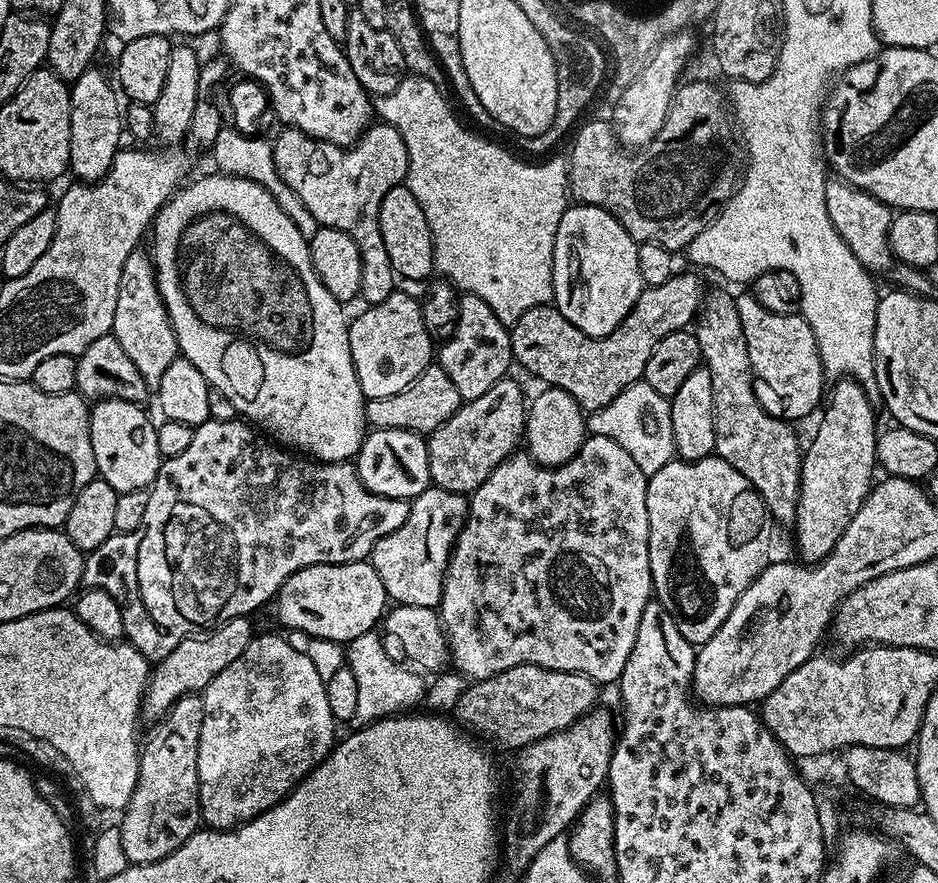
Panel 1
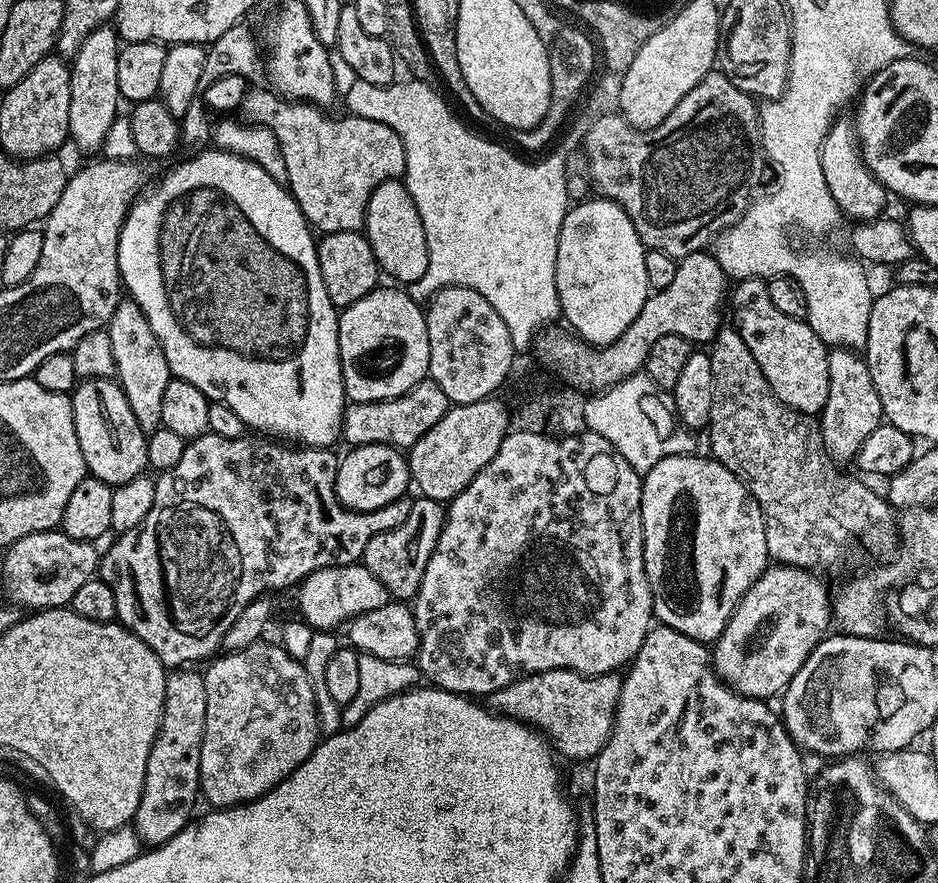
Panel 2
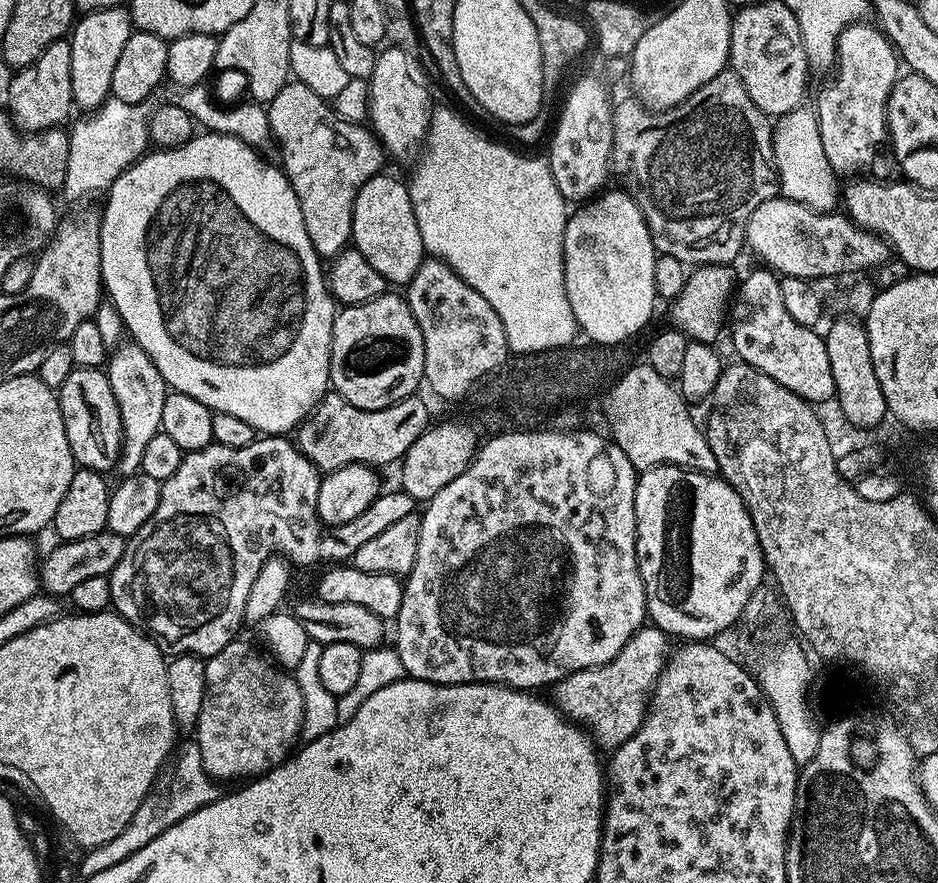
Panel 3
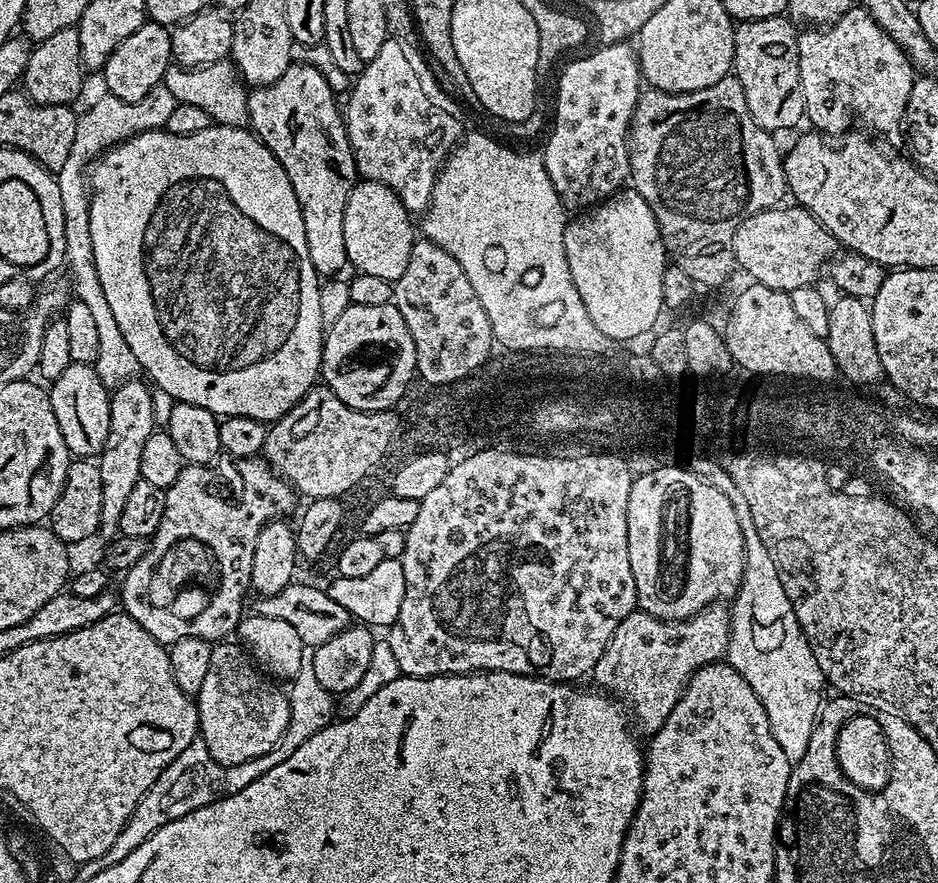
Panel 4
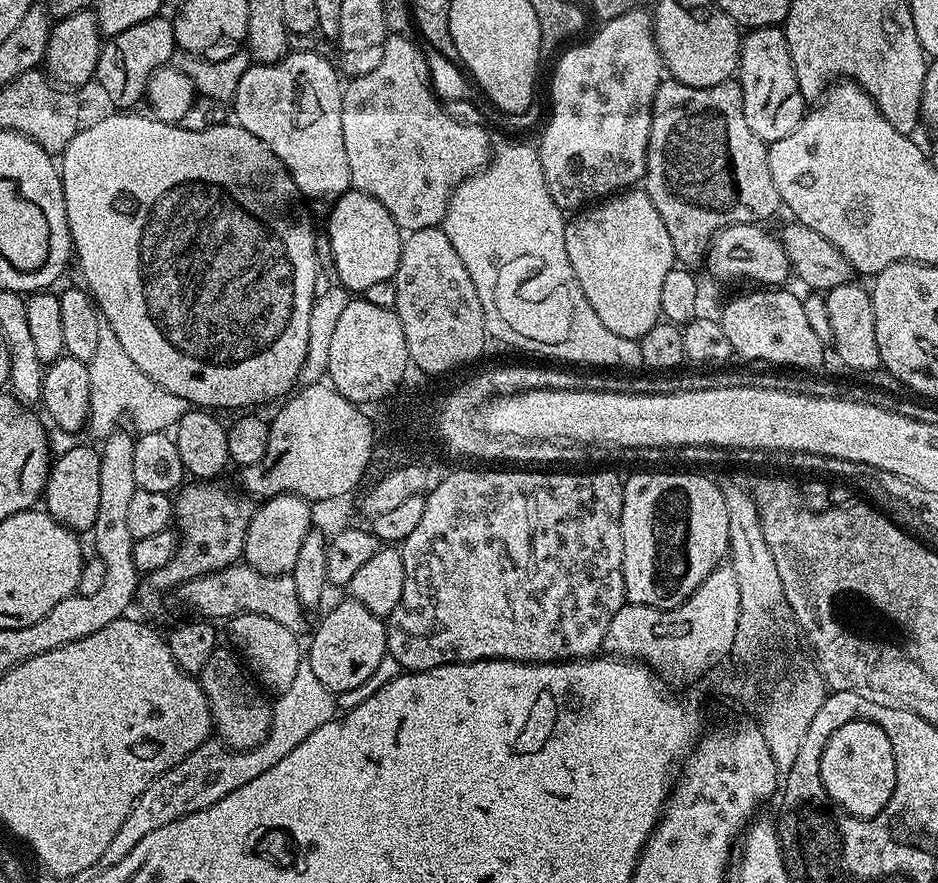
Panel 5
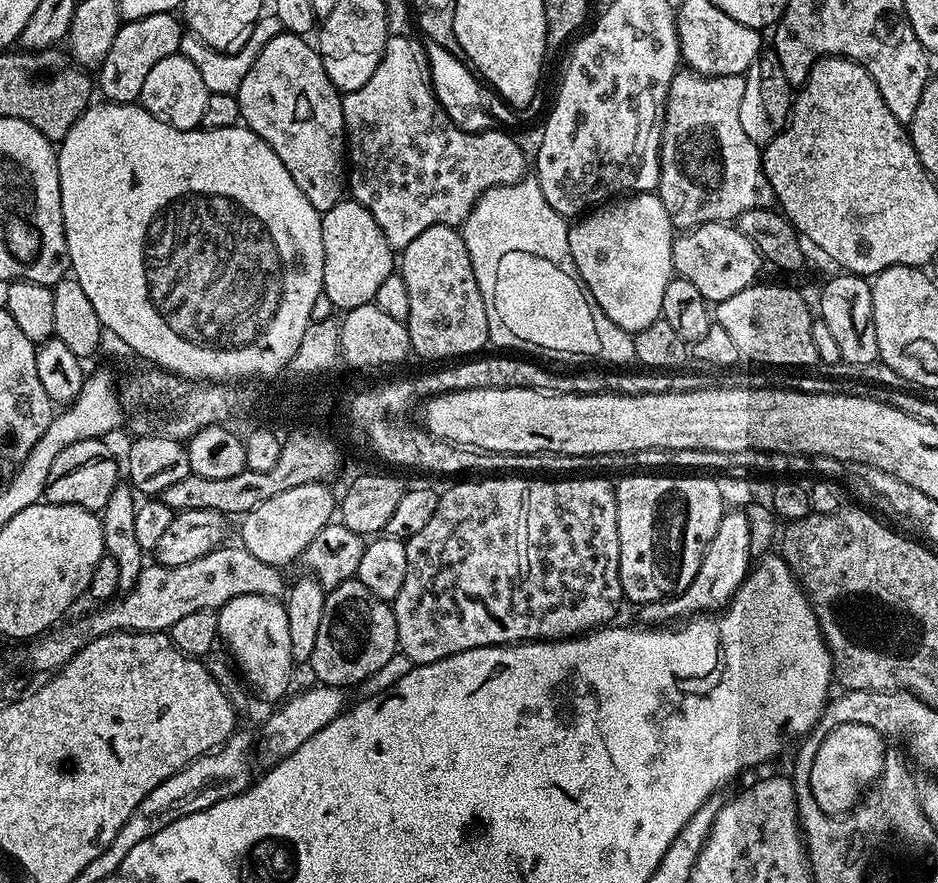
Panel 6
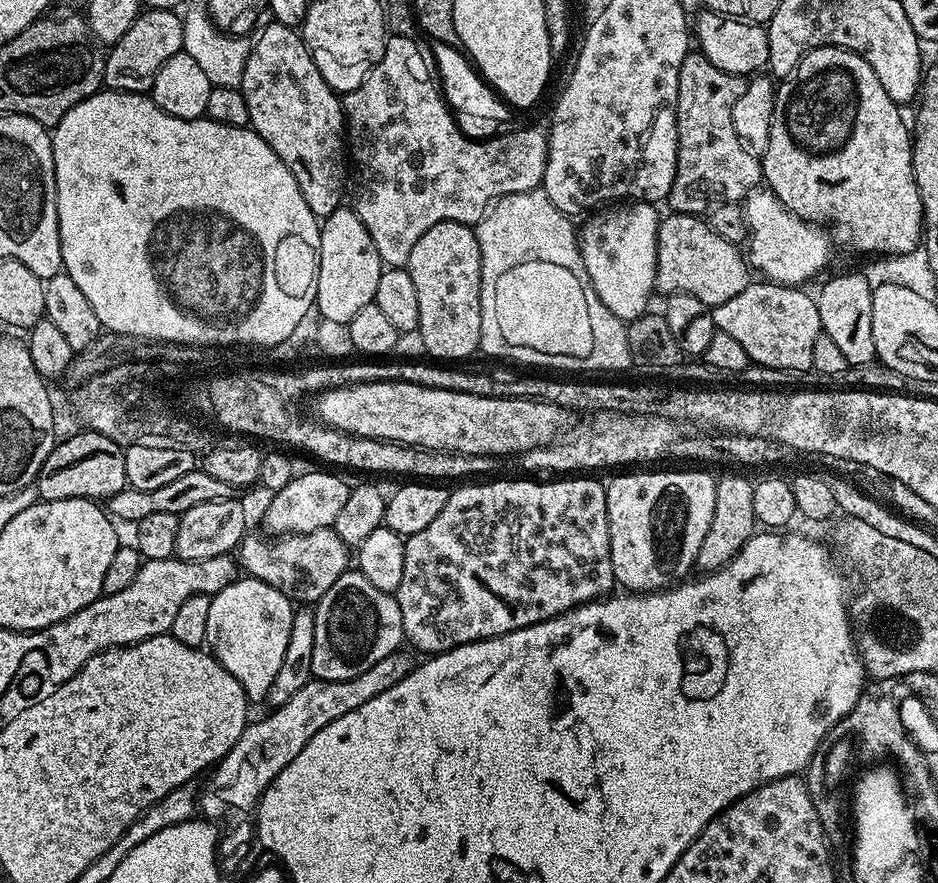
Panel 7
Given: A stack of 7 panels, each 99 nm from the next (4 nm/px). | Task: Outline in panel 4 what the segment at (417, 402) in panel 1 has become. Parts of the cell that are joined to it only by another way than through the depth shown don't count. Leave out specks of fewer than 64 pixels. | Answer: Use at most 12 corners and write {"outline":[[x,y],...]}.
{"outline":[[314,386],[262,456],[309,501],[344,495],[402,428]]}

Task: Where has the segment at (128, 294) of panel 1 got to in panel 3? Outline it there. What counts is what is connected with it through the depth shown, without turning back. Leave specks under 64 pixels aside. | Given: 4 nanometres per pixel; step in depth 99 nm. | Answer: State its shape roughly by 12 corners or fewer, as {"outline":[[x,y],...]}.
{"outline":[[133,342],[111,349],[110,390],[122,418],[115,471],[140,471],[170,391]]}

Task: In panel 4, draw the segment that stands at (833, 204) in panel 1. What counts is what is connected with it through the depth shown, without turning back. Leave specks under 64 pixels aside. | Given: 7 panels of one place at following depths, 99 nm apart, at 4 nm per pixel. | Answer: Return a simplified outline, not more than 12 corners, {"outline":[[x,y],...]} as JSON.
{"outline":[[853,6],[796,41],[804,114],[901,135],[914,69]]}

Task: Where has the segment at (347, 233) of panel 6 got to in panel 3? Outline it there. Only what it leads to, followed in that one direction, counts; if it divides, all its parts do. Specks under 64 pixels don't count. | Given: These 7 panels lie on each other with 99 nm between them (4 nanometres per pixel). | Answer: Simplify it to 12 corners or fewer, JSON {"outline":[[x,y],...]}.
{"outline":[[381,174],[354,198],[351,243],[389,285],[426,253],[408,185]]}

